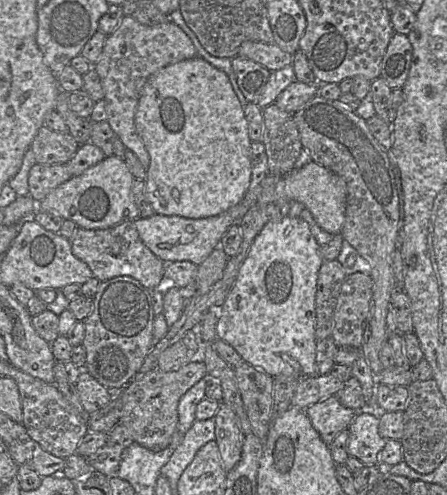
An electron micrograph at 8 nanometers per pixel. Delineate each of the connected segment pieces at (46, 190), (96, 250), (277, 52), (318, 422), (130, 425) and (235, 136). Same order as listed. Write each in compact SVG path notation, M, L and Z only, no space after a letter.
M35 164L28 177L29 196L40 202L72 177L66 164Z
M123 222L106 229L78 227L70 239L72 253L91 269L94 278L106 281L119 276L129 276L147 289L158 288L164 278L166 263L160 260L141 240L132 222Z
M244 41L239 47L238 56L247 57L269 71L276 71L292 65L293 54L282 50L276 43Z
M336 395L325 398L306 409L314 429L328 446L341 431L348 429L357 412L343 406Z
M191 359L179 370L163 372L153 369L138 374L120 391L121 415L117 424L125 426L134 442L158 452L167 448L178 423L178 404L181 397L198 381L208 374L204 361Z
M196 56L161 68L146 81L135 114L136 131L150 157L146 198L156 214L200 219L237 205L249 189L253 160L248 122L227 74Z

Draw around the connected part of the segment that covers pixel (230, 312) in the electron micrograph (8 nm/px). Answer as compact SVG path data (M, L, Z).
M286 216L267 223L254 239L233 288L219 309L217 338L231 345L245 362L275 377L308 377L317 373L315 321L317 279L324 262L320 245L300 217Z

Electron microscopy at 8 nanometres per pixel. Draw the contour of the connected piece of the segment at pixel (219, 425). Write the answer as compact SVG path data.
M223 401L215 415L215 441L220 451L224 469L228 473L239 462L244 443L244 434L238 418Z

